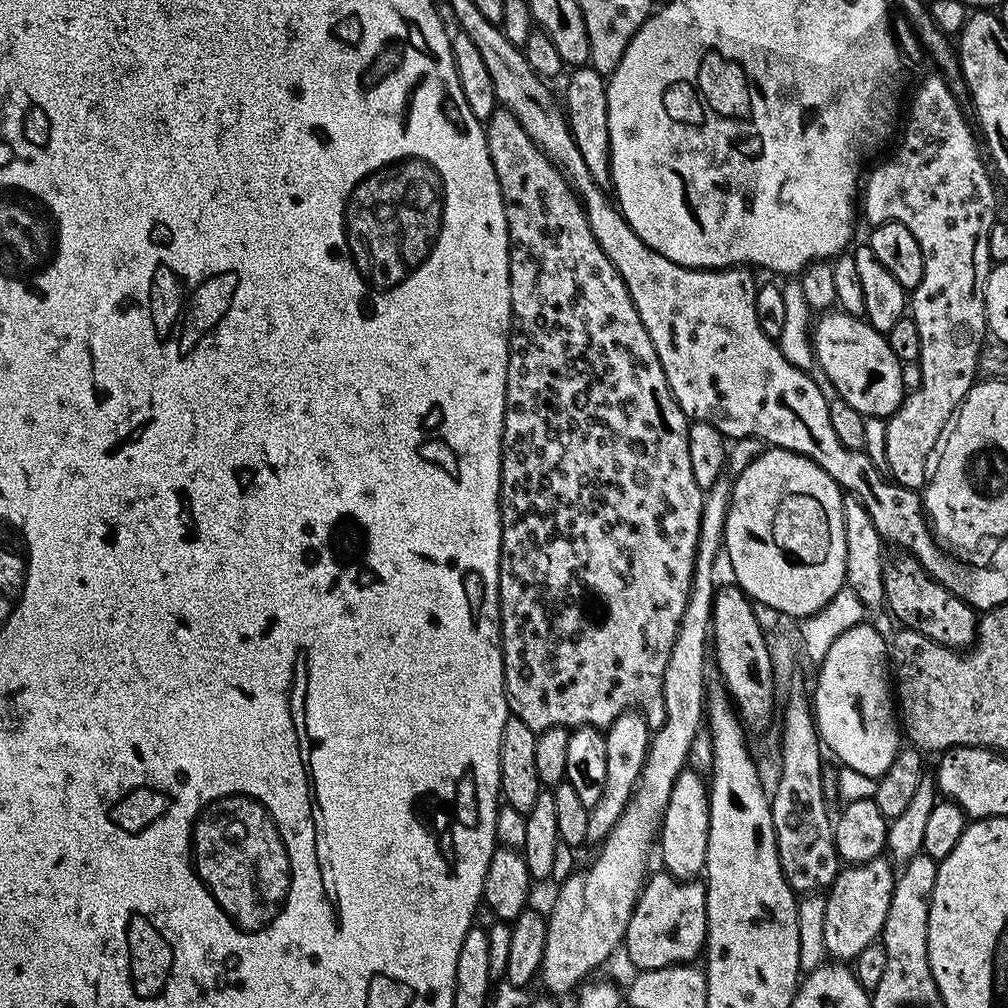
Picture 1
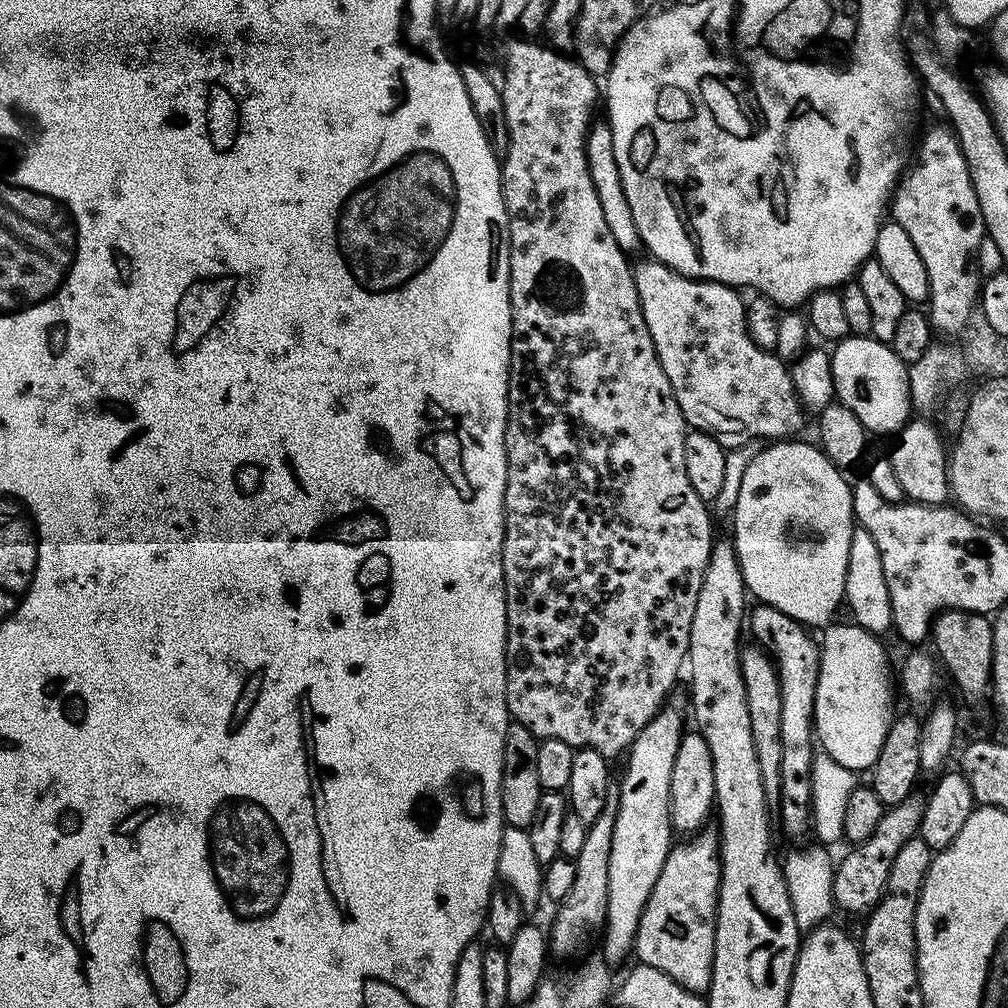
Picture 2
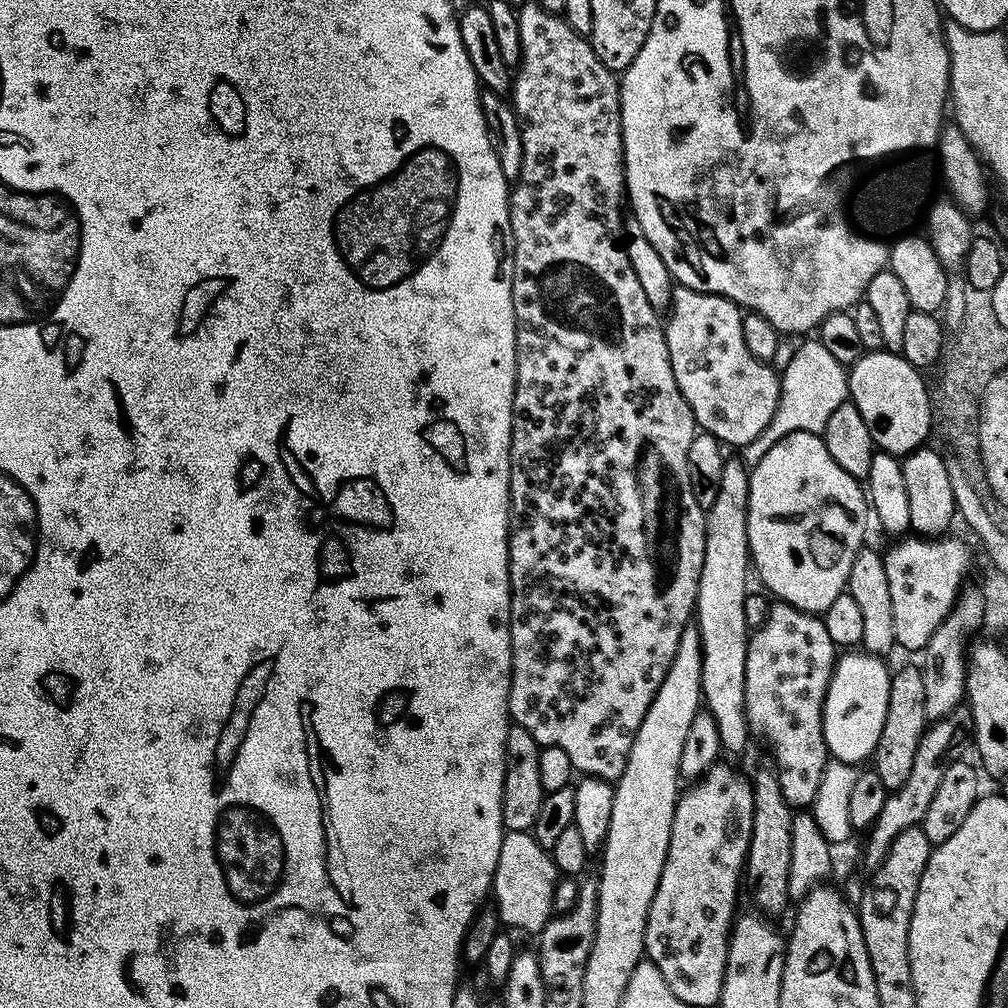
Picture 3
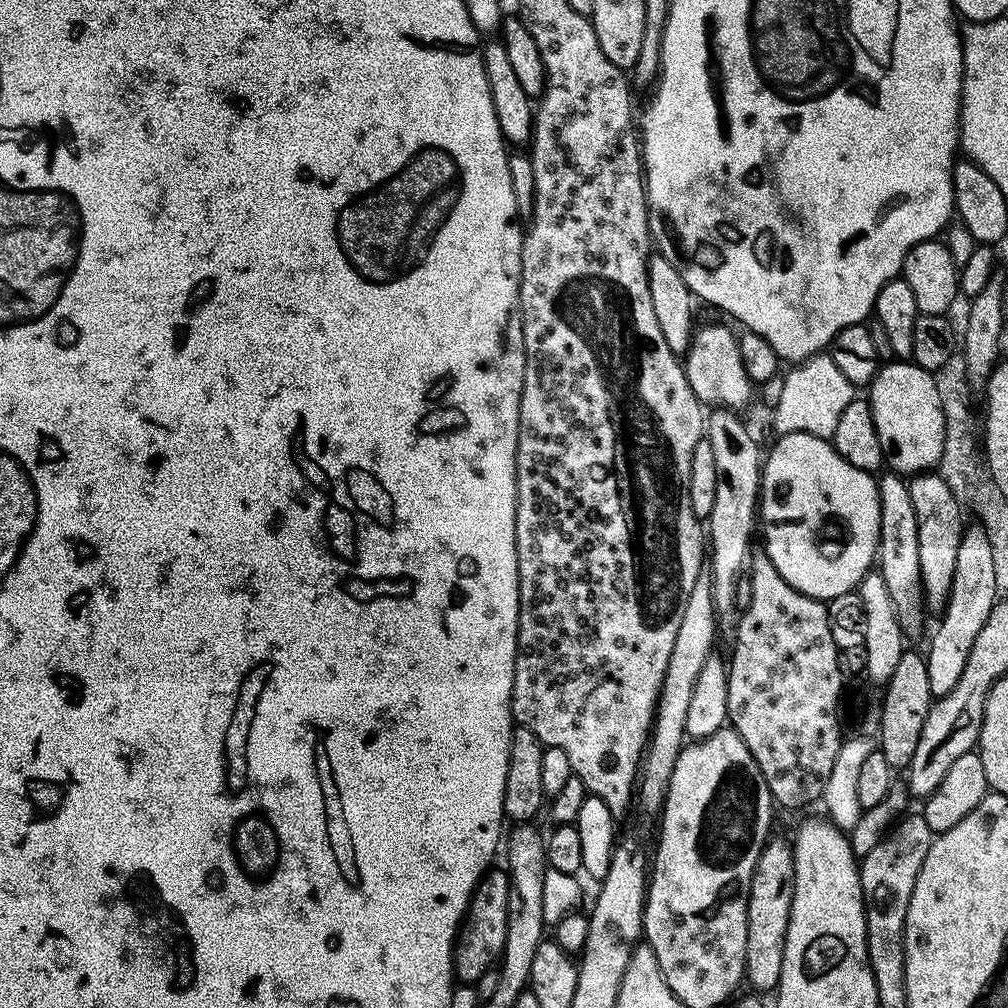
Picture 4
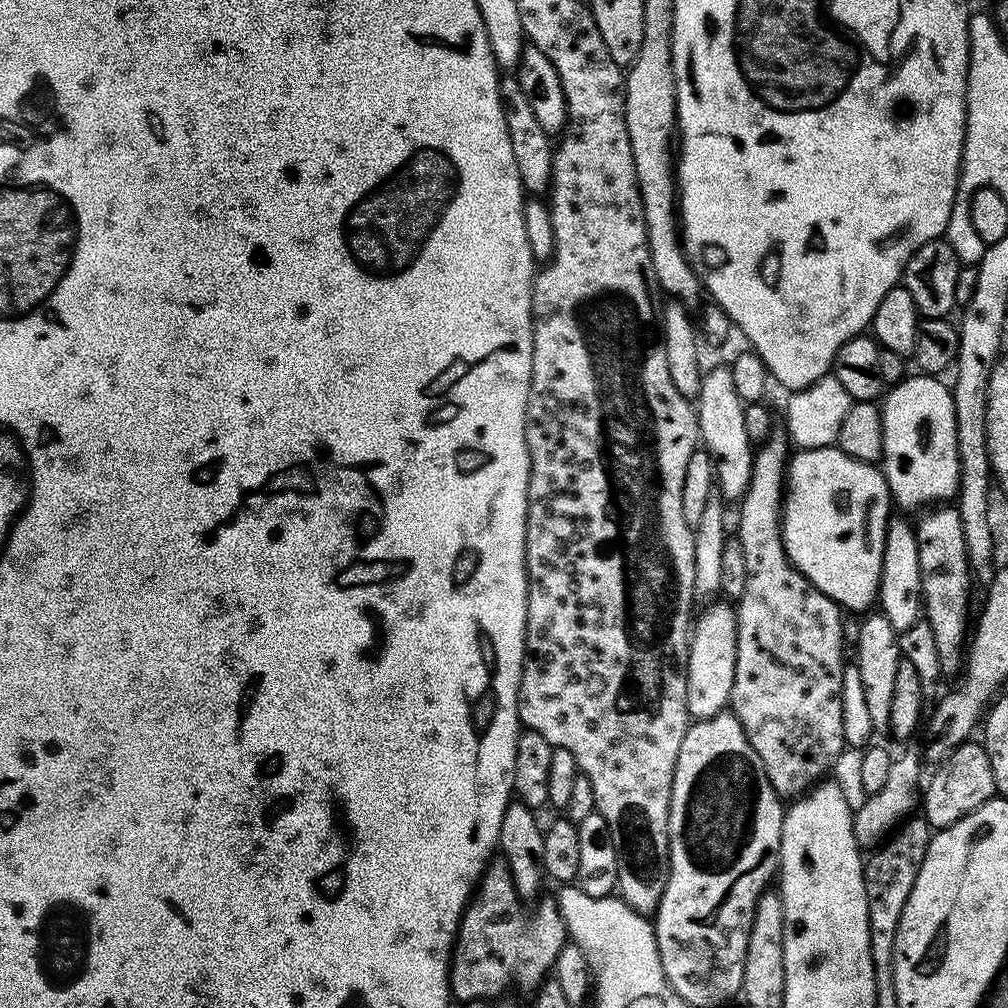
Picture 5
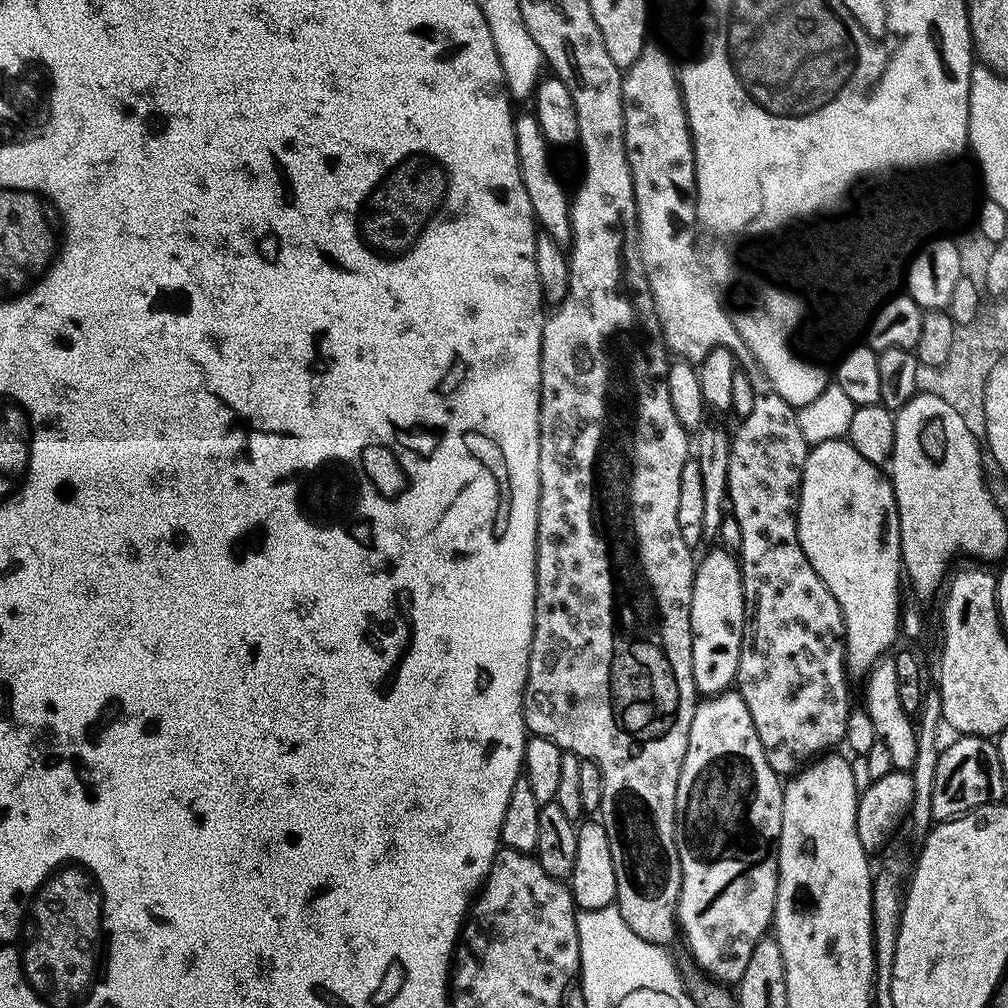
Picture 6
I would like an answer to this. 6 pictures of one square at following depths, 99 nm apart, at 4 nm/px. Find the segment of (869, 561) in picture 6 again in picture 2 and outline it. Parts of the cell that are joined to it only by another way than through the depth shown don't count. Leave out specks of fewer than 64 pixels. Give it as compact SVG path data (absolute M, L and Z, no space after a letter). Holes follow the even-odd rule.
M785 438L767 445L765 452L760 452L744 468L740 476L740 489L736 492L736 509L732 512L731 539L736 546L736 557L740 563L740 572L744 575L744 587L752 592L761 604L777 607L783 614L803 626L813 624L817 630L833 623L836 607L841 607L844 599L844 583L846 582L846 562L850 558L850 538L854 527L852 514L852 484L844 481L845 473L830 462L830 458L815 443L803 444L800 438Z

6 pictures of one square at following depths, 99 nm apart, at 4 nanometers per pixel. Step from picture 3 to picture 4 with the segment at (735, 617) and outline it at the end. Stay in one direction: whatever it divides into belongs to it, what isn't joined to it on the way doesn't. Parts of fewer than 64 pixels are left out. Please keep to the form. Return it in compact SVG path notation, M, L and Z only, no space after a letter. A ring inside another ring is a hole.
M716 408L706 416L706 438L714 450L718 469L718 491L714 493L714 510L710 510L706 521L706 536L710 541L714 595L721 605L727 606L733 603L734 581L745 571L750 560L748 543L752 540L752 527L758 524L762 471L762 448L760 452L751 430L736 416L739 415L735 411L726 408Z

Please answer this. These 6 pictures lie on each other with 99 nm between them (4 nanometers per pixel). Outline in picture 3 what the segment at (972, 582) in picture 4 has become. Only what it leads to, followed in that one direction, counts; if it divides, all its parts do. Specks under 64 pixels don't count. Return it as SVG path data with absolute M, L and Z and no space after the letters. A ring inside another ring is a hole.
M965 587L942 626L934 630L930 642L924 647L924 664L921 663L919 669L922 674L922 694L926 697L926 718L929 722L946 718L965 703L964 680L968 677L966 653L970 647L968 635L983 622L984 614L986 615L986 596L976 588Z

